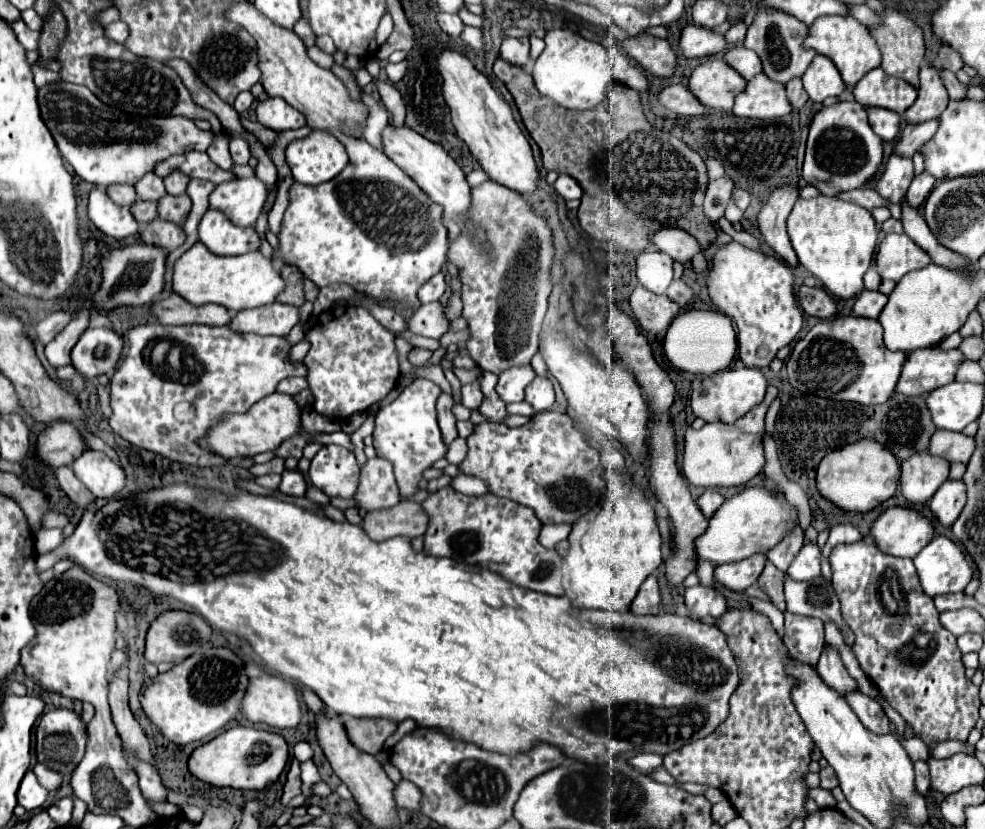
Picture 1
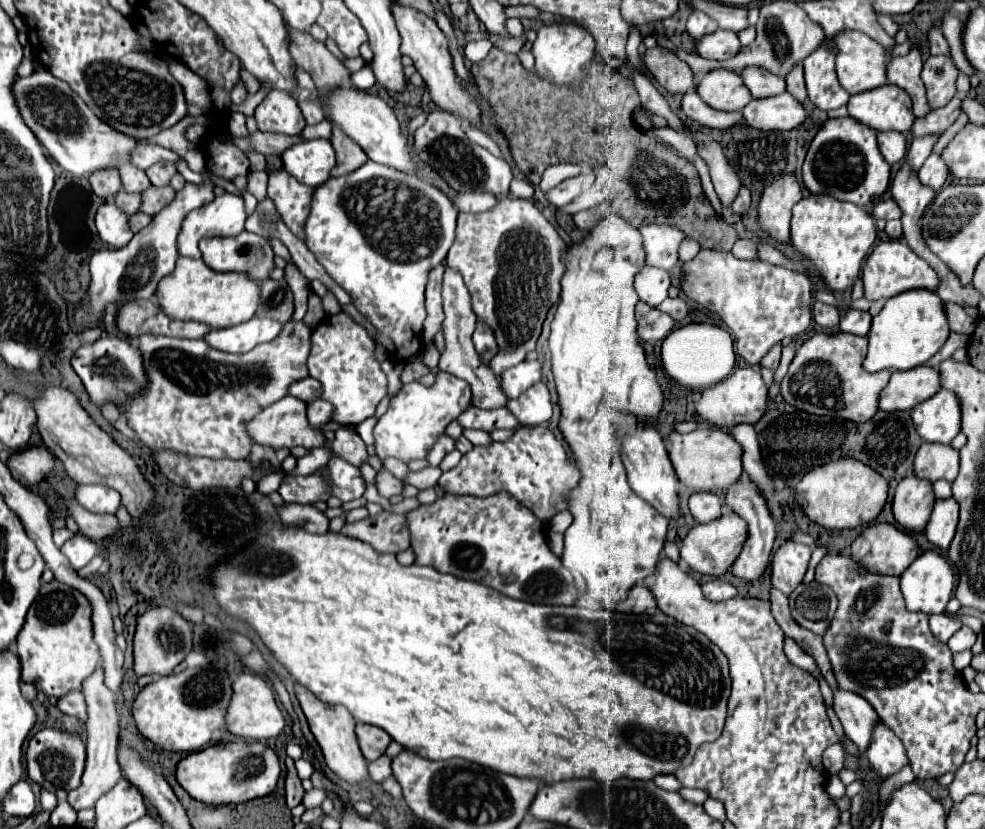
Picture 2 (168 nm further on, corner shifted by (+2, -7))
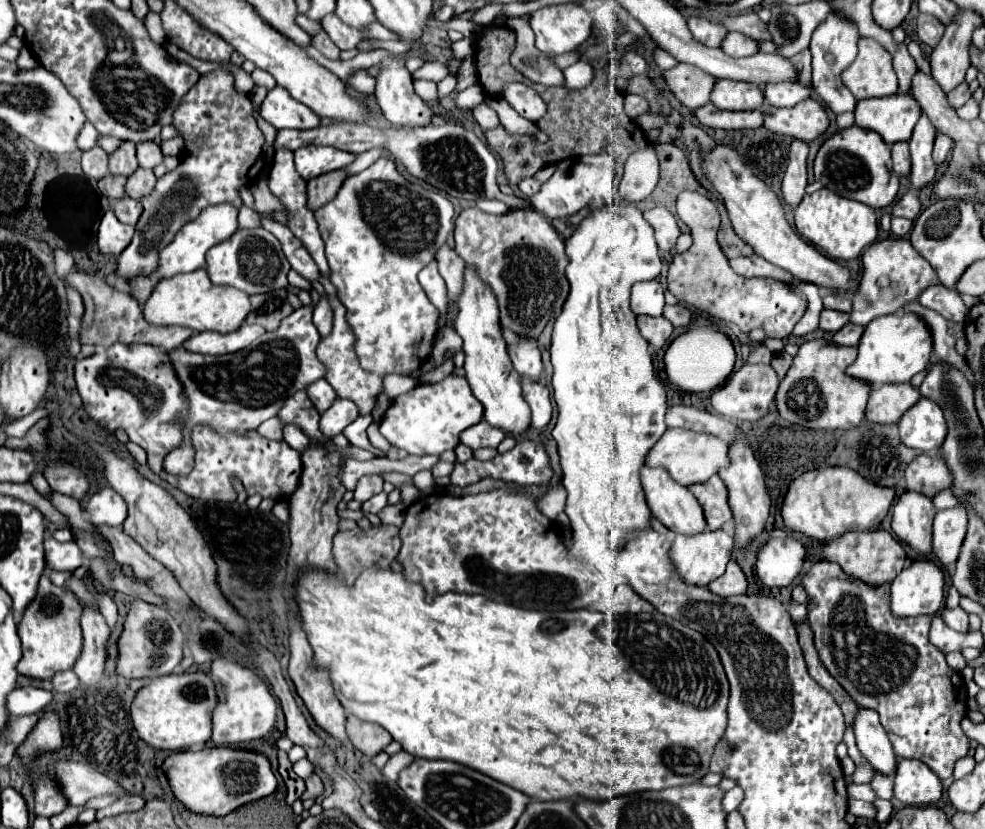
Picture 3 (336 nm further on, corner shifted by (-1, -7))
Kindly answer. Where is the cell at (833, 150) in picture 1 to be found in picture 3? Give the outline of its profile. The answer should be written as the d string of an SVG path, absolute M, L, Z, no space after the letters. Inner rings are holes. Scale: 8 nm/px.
M857 125L837 131L819 147L813 161L813 173L815 181L819 181L825 189L873 209L891 205L899 189L899 179L891 167L889 145L875 131L867 131Z

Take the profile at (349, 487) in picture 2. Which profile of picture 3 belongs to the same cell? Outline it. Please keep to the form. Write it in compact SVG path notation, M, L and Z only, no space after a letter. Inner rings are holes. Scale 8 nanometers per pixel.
M363 475L355 487L355 499L363 503L381 491L383 491L383 479L379 475Z

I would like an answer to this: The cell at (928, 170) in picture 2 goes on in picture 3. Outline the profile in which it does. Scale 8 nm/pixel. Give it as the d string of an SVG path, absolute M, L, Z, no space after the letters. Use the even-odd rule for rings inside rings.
M937 135L935 139L935 147L933 147L933 161L935 165L943 165L947 161L947 155L951 151L951 137L945 137L945 135Z

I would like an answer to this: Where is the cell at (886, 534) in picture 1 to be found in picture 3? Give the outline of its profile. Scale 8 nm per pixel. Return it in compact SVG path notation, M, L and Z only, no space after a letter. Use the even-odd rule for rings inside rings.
M883 529L863 531L863 533L845 533L837 539L831 539L825 545L823 557L839 563L847 575L853 575L855 579L861 579L869 585L891 583L907 563L907 553L905 553L903 545L891 533L887 533Z

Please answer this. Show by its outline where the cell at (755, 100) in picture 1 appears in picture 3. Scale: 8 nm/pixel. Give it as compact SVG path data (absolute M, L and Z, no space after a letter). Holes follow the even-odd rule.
M805 99L789 109L763 105L761 111L765 129L781 135L791 135L801 141L817 139L829 125L825 109L813 99Z

